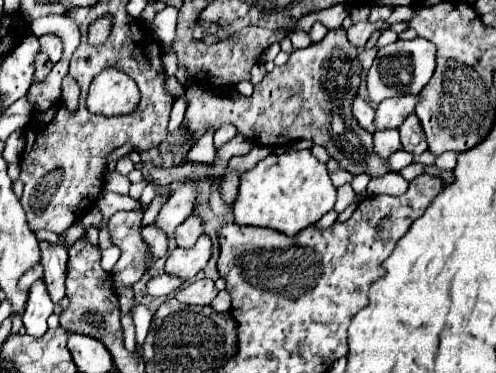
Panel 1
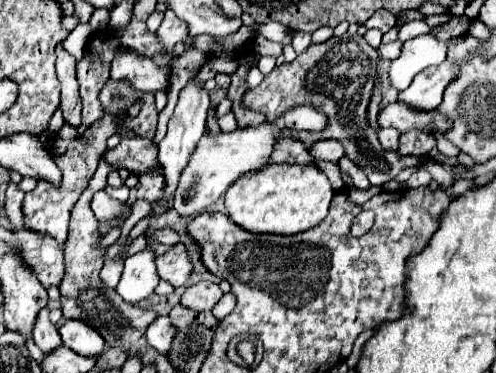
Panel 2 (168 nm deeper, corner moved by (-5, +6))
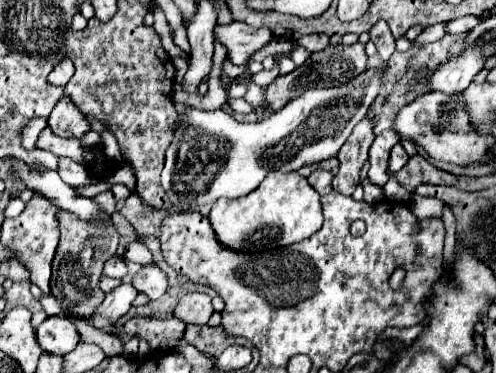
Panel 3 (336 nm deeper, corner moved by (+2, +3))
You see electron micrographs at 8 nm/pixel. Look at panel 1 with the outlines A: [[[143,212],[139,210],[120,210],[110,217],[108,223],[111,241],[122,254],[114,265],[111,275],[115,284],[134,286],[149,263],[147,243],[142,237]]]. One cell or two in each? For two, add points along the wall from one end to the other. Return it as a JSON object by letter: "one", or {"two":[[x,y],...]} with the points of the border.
{"A":"one"}

